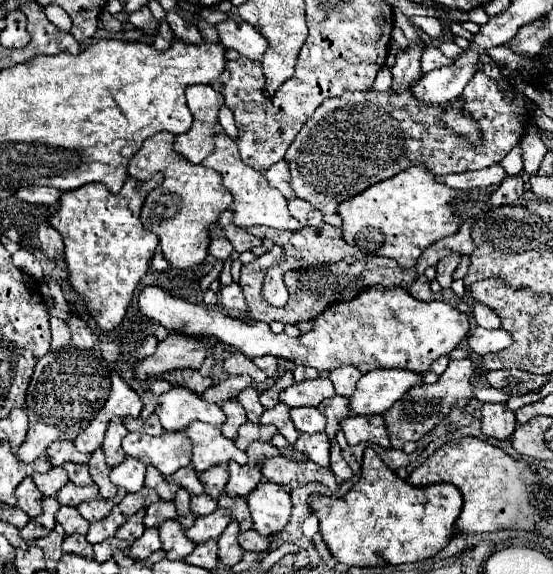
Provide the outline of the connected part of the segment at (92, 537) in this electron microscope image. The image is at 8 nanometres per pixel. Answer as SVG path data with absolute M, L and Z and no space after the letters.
M114 507L110 517L106 517L106 521L96 521L94 525L90 525L90 529L86 533L88 543L96 545L96 543L106 541L108 537L114 537L124 521L126 521L126 517L122 517L122 513L118 513L118 507Z

